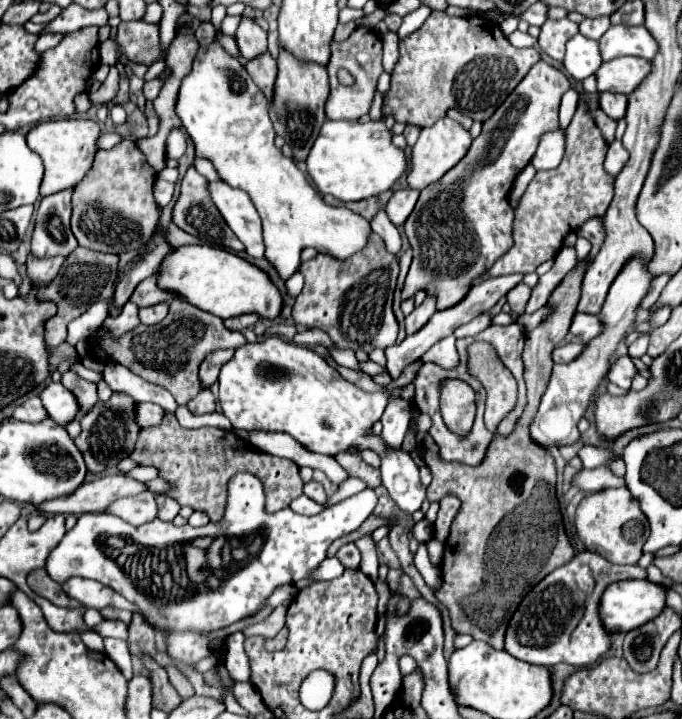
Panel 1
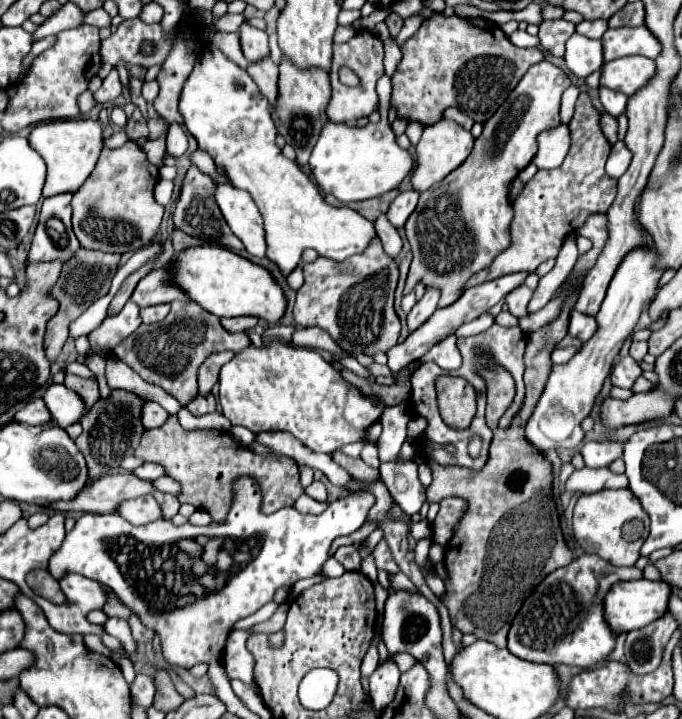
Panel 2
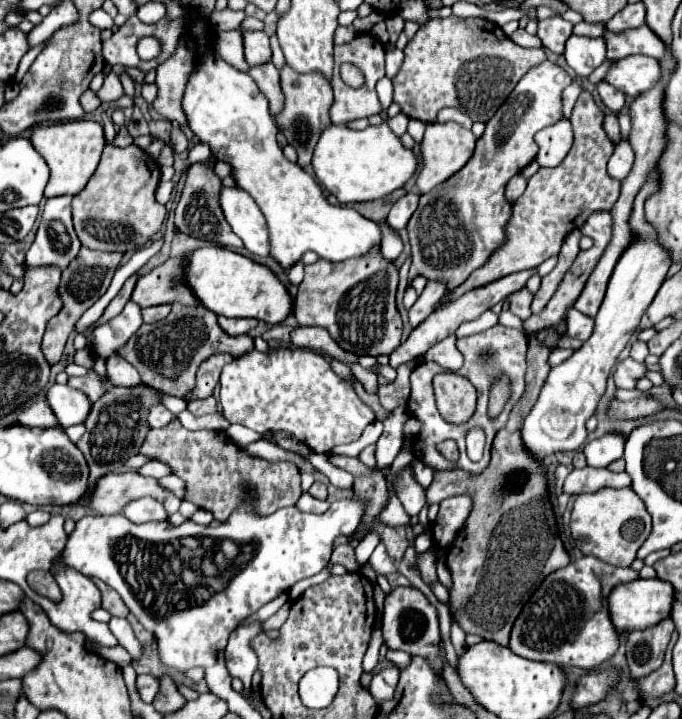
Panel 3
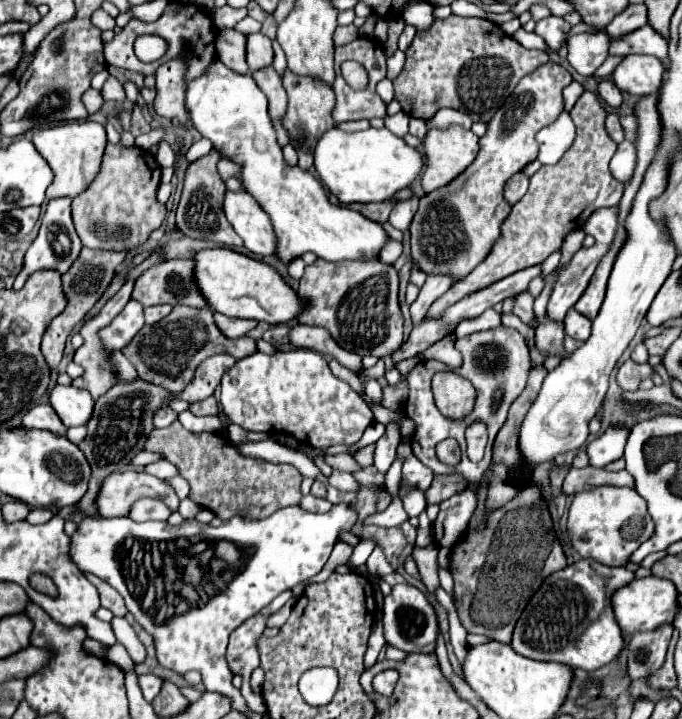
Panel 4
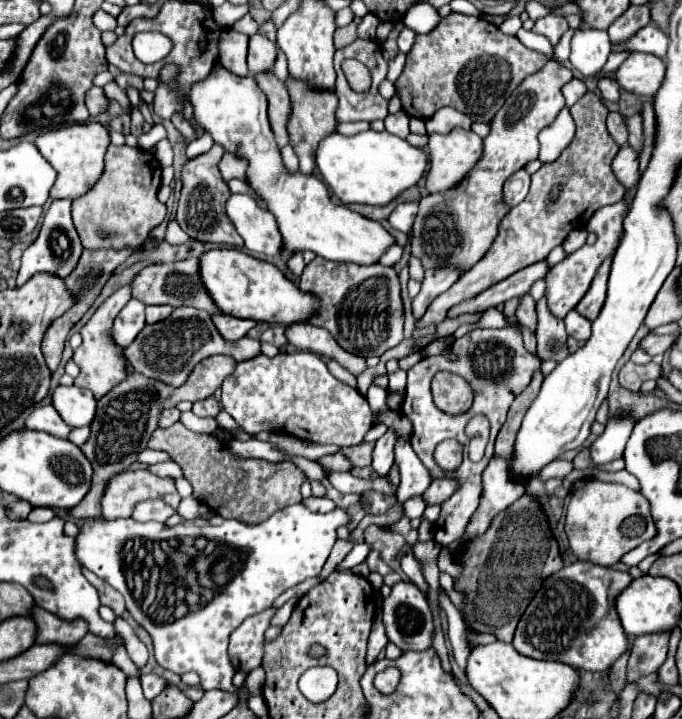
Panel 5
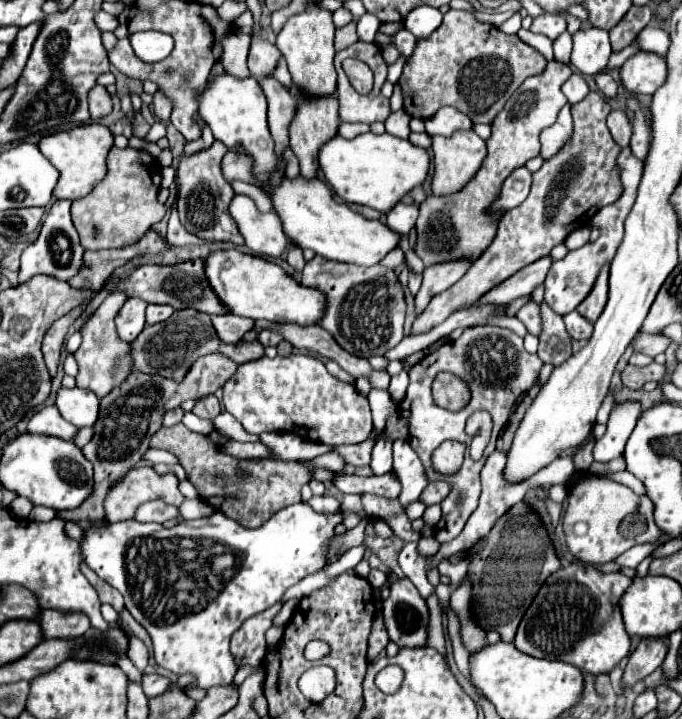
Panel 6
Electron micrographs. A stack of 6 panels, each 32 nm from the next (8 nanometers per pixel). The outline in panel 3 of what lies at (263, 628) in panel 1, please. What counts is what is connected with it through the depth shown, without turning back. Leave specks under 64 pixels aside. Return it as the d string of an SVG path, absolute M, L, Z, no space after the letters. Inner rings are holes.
M286 602L286 604L284 604L284 606L274 614L274 616L270 616L270 618L262 624L262 630L274 630L274 628L278 630L278 628L286 622L288 612L290 612L290 606L292 606L292 604L290 604L290 602Z

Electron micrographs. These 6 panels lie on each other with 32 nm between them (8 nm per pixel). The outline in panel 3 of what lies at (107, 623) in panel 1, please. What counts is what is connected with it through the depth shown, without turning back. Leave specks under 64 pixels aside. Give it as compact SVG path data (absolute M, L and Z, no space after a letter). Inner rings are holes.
M112 618L110 622L110 630L112 634L118 638L118 642L128 650L128 654L134 658L134 660L140 660L144 650L142 650L142 644L138 642L138 638L134 636L132 632L132 626L128 624L126 618Z

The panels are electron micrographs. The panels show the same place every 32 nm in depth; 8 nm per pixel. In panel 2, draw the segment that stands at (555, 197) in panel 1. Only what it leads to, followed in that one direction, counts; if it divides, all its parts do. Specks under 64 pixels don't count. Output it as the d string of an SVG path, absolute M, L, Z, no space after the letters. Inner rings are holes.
M582 92L574 116L570 120L572 146L562 166L554 170L538 170L534 178L526 184L524 192L514 200L514 218L510 224L510 246L502 250L488 268L476 272L464 286L472 288L488 280L514 274L514 272L534 272L544 260L556 258L564 238L586 222L590 214L608 212L612 200L616 198L616 180L604 170L608 152L612 144L606 140L600 128L600 110L594 108L588 92Z

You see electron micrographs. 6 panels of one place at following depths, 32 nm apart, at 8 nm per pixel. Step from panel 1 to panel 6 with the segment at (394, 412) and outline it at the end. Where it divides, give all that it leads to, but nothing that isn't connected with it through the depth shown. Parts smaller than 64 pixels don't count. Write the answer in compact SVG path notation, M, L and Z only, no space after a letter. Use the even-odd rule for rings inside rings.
M378 438L374 450L372 450L372 462L370 468L374 474L386 474L392 470L392 442L386 438Z

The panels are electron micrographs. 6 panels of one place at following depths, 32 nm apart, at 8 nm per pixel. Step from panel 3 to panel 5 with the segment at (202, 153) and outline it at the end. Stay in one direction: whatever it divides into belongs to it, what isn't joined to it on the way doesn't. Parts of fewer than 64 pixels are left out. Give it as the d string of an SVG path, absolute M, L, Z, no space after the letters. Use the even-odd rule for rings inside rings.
M204 132L201 138L193 140L189 145L186 147L187 151L187 158L194 158L200 154L203 154L210 150L213 146L214 142L211 138L210 134Z

